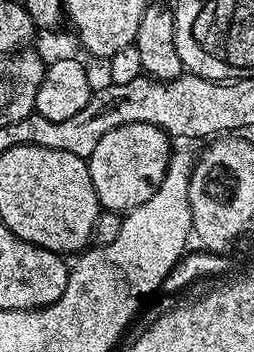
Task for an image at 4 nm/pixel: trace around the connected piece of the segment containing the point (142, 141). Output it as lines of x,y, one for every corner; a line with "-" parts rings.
123,124
119,128
111,128
111,132
95,144
95,152
91,152
87,159
91,184
95,184
102,207
128,212
139,204
147,204
147,200
155,196
159,184
163,184
170,153
169,135
155,124

